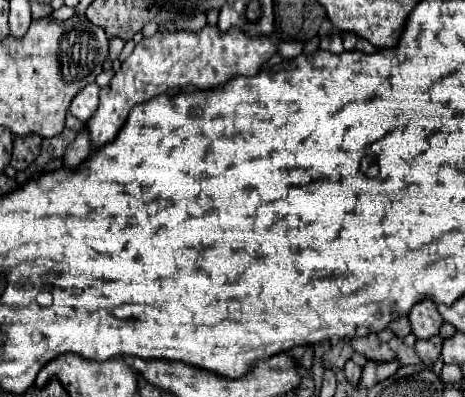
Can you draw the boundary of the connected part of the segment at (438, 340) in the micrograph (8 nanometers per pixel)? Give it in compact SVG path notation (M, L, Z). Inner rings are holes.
M437 334L435 338L427 338L427 340L417 340L415 342L415 352L419 354L419 358L425 362L425 364L433 364L439 354L441 354L441 344L443 344L443 338Z

